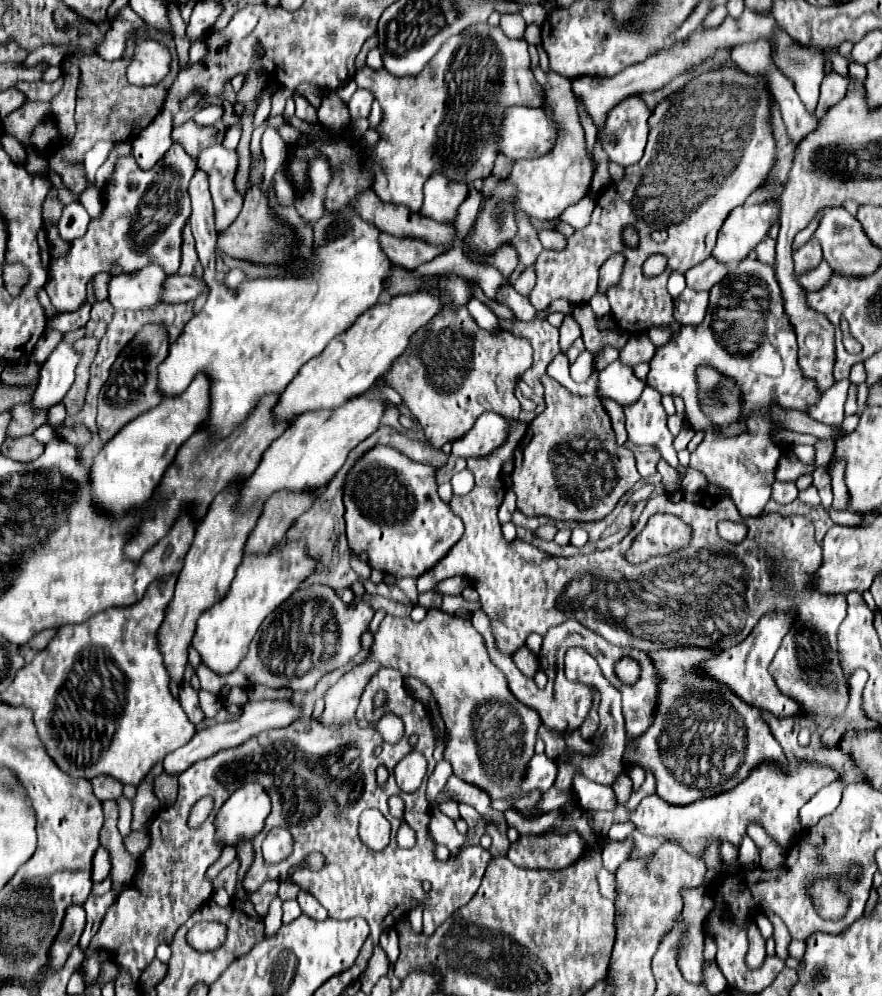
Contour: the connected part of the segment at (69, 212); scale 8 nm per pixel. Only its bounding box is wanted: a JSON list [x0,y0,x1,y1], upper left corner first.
[58,203,90,241]

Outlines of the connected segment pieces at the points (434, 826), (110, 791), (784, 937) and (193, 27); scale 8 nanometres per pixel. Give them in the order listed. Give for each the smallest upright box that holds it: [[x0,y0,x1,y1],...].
[[430,807,468,853],[92,775,124,801],[766,915,792,957],[186,1,220,43]]

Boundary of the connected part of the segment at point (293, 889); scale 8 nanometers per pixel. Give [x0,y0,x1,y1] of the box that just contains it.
[278,881,300,901]

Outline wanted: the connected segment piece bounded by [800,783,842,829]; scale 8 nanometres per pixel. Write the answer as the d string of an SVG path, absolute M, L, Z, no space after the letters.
M830 783L822 787L802 809L800 809L800 823L802 829L814 827L824 815L834 811L842 797L842 783Z

